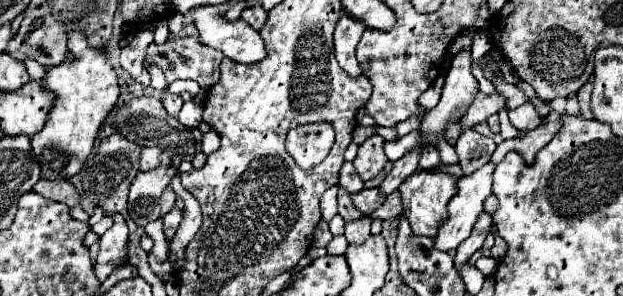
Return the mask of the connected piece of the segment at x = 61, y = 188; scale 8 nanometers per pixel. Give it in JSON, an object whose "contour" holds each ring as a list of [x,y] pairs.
{"contour":[[[39,180],[35,186],[33,186],[35,192],[41,192],[41,196],[45,198],[53,198],[57,202],[63,202],[67,204],[69,208],[77,206],[81,202],[81,196],[79,192],[75,190],[75,186],[71,182],[49,182],[49,180]]]}

